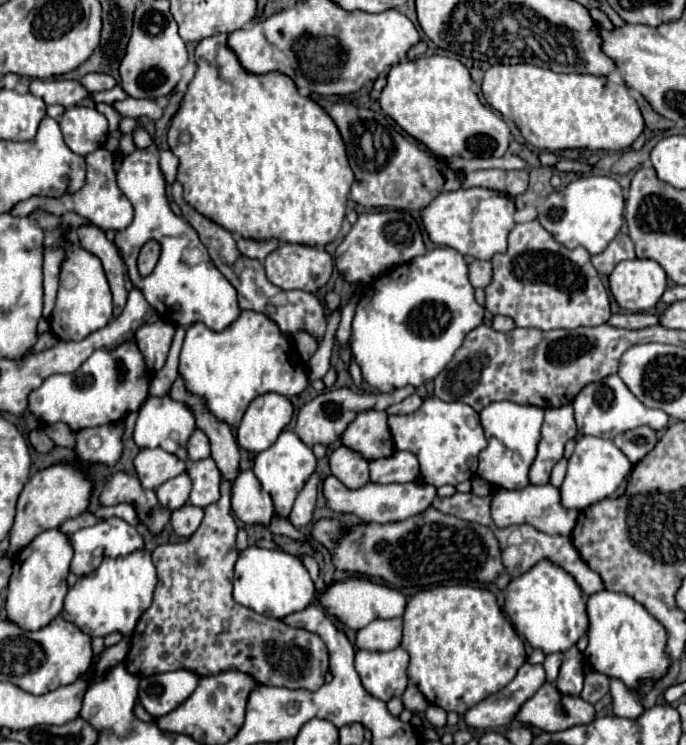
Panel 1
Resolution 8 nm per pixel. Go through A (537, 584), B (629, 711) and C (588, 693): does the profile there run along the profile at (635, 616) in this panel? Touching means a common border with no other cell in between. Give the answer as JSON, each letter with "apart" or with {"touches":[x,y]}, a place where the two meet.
{"A":{"touches":[587,615]},"B":{"touches":[625,685]},"C":{"touches":[601,672]}}

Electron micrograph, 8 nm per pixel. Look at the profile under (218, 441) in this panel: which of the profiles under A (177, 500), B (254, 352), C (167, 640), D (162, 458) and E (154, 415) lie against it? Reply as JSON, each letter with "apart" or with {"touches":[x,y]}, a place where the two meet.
{"A":"apart","B":{"touches":[205,402]},"C":{"touches":[227,478]},"D":"apart","E":{"touches":[187,406]}}

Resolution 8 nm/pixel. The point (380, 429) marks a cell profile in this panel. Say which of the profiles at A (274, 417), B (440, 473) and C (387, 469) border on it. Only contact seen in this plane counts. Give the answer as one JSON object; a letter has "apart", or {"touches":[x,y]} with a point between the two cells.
{"A":"apart","B":{"touches":[390,432]},"C":{"touches":[382,456]}}

